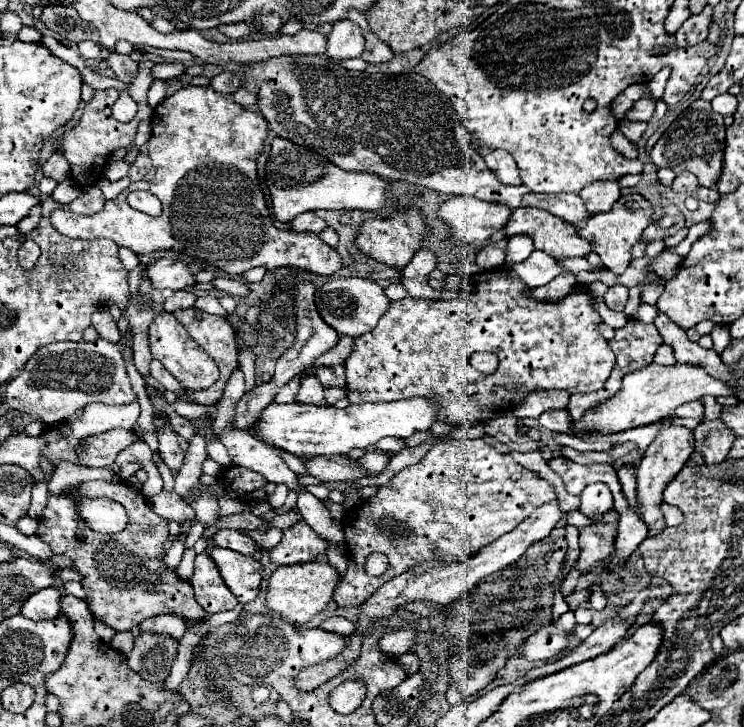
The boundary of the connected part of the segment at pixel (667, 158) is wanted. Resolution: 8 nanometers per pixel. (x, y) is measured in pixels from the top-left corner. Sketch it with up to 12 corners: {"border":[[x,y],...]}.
{"border":[[707,100],[683,110],[651,162],[713,188],[723,166],[723,116]]}

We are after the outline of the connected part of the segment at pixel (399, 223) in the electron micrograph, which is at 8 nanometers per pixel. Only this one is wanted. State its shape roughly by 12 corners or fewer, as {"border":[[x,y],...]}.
{"border":[[417,208],[365,220],[355,246],[405,268],[429,226]]}

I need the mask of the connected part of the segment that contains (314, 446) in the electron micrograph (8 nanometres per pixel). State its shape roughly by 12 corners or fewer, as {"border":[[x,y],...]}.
{"border":[[429,398],[269,404],[255,434],[299,458],[409,438],[435,422]]}

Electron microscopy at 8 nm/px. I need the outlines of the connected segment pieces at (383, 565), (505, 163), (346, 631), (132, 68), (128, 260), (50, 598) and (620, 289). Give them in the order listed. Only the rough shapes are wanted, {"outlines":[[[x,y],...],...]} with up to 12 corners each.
{"outlines":[[[371,554],[365,562],[365,572],[383,574],[387,558]],[[505,150],[484,157],[487,167],[507,185],[521,179],[514,158]],[[331,616],[321,628],[349,636],[355,626],[345,618]],[[109,54],[115,78],[131,84],[137,76],[137,62],[131,56]],[[119,248],[119,258],[127,270],[139,266],[139,256],[129,248]],[[39,590],[21,614],[31,620],[57,618],[63,592]],[[621,284],[609,286],[603,302],[621,312],[627,302],[627,290]]]}

